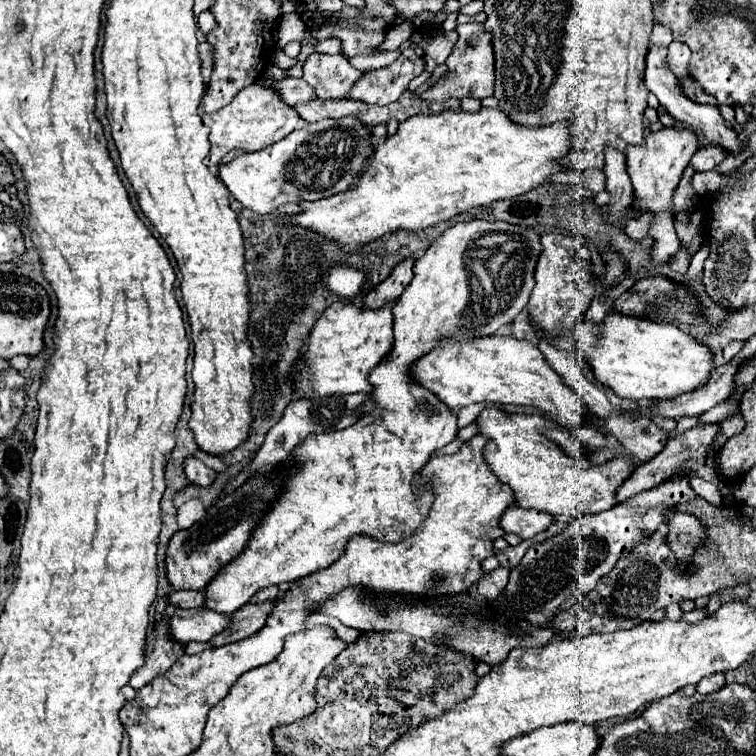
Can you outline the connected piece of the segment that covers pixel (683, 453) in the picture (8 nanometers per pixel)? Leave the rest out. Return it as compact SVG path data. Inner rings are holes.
M710 423L710 425L692 427L692 429L688 429L686 433L668 439L668 443L666 443L666 447L662 449L662 453L658 453L652 461L648 461L648 463L644 463L644 465L636 467L636 469L632 471L630 479L626 479L624 485L618 489L618 493L616 493L616 503L624 503L626 499L638 495L640 491L652 489L652 487L660 485L662 481L668 481L668 479L672 479L672 477L676 477L676 475L678 475L678 477L682 477L682 475L686 475L686 477L694 475L694 477L700 477L700 479L704 479L704 481L718 483L718 481L720 481L718 471L716 471L714 467L706 467L706 465L704 465L706 455L708 455L708 449L710 449L710 443L712 443L712 439L714 439L716 435L718 435L718 425Z

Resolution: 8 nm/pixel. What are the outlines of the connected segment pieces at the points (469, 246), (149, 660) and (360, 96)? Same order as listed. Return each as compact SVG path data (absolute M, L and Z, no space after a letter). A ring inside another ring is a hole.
M480 219L456 223L430 245L430 249L414 263L414 279L392 307L394 347L390 355L370 371L368 381L374 391L370 399L356 409L356 423L342 431L310 435L304 445L298 445L298 449L290 455L290 461L298 461L302 469L286 481L282 501L278 501L278 505L262 517L262 525L258 525L258 531L254 529L254 537L250 537L250 545L246 545L242 555L234 557L230 565L222 567L220 573L210 579L204 589L204 609L232 615L264 587L278 585L282 581L290 583L318 569L326 569L344 553L344 545L354 535L368 535L378 541L398 543L418 529L430 511L432 495L426 493L416 497L412 479L420 473L436 449L442 449L456 437L458 425L456 415L438 397L434 397L434 393L428 393L428 389L422 389L422 385L412 379L412 363L424 357L424 353L430 353L430 349L434 349L442 339L468 341L474 337L488 337L500 325L512 323L514 317L528 305L540 251L540 237L530 227Z
M168 605L164 619L148 633L144 645L144 665L130 679L130 685L134 689L140 689L148 685L154 677L166 673L166 669L170 669L174 661L178 661L178 657L184 655L184 645L174 643L166 633L166 617L170 617L174 611L176 607ZM168 645L172 645L172 651L168 651Z
M412 55L410 59L408 59L408 57L398 57L390 67L364 73L364 75L352 85L352 89L350 89L350 93L348 93L346 97L348 97L348 99L354 99L354 101L372 103L372 105L388 105L388 103L394 103L394 101L408 89L408 83L410 83L414 77L418 77L422 71L424 71L424 59L422 59L422 57L416 57L416 55Z

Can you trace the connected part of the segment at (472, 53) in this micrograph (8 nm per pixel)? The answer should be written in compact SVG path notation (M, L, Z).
M466 23L456 27L460 39L454 45L452 55L448 57L448 75L446 79L438 81L434 87L424 91L420 99L424 101L444 101L444 99L464 99L464 97L474 97L474 99L484 99L490 97L494 91L494 51L492 51L492 39L484 31L482 23Z

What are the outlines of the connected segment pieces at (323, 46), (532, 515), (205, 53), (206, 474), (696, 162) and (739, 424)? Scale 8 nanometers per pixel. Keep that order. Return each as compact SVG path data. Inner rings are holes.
M326 39L326 41L316 45L316 51L320 51L320 53L342 53L342 41Z
M508 507L500 517L500 527L506 533L516 533L522 539L532 539L536 533L544 531L552 523L552 517L542 511Z
M200 43L198 45L198 57L202 61L204 85L208 85L210 83L210 73L212 73L212 45L210 43Z
M188 457L184 461L184 475L188 477L190 483L194 483L198 487L208 487L216 479L218 473L214 469L208 469L200 459Z
M704 145L698 149L698 153L694 153L690 163L696 167L696 171L710 171L720 161L724 161L726 155L728 153L724 149L720 149L720 145Z
M738 413L738 415L732 415L732 417L724 419L724 421L718 423L718 425L720 425L720 433L724 433L726 437L732 437L732 435L738 435L738 433L744 429L744 419L742 419L742 415Z

